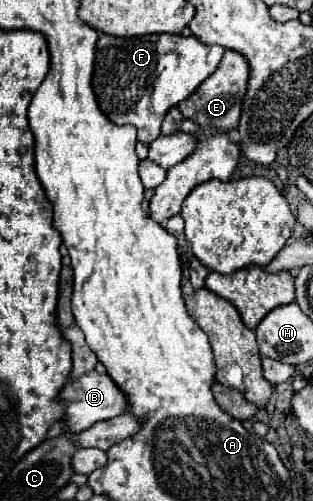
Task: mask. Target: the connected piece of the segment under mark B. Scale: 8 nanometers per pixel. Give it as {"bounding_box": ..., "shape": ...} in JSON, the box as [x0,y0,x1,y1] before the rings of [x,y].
{"bounding_box":[60,371,124,433],"shape":[[[96,371],[86,373],[74,381],[68,381],[64,385],[64,389],[60,391],[60,401],[66,403],[64,423],[66,423],[66,429],[72,433],[80,433],[98,421],[112,419],[112,417],[124,413],[124,395],[120,395],[114,381],[106,373],[98,375]]]}

